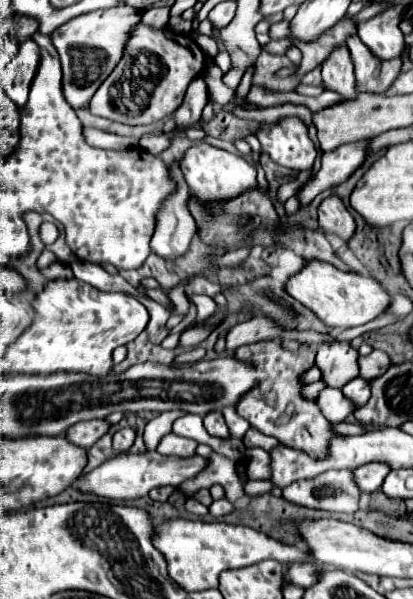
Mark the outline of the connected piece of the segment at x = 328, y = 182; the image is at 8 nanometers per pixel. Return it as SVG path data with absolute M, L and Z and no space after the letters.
M362 141L348 143L348 145L338 147L338 151L324 153L322 169L318 171L314 181L306 183L298 191L300 203L308 205L318 193L332 189L340 185L342 181L346 181L366 161L366 157L368 157L368 143L362 143Z

